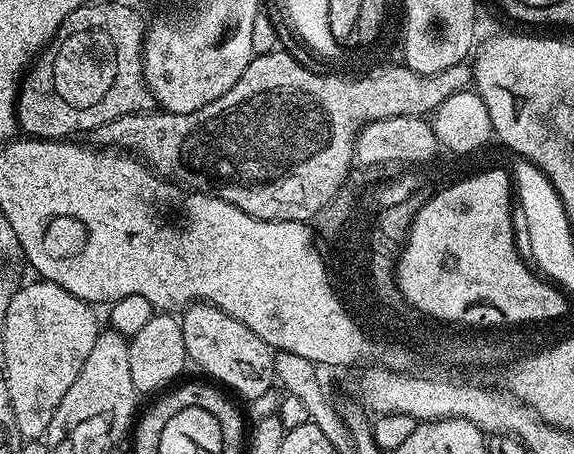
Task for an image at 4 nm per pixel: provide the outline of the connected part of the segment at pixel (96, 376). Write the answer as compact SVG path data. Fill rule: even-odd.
M112 329L102 330L97 336L91 353L84 362L82 371L70 389L64 394L59 407L55 409L54 416L57 423L65 423L65 413L83 415L83 401L87 399L87 411L93 411L91 415L97 415L97 411L105 411L105 407L113 407L113 403L125 403L125 399L139 399L135 385L131 385L131 364L129 361L129 339ZM95 399L99 399L99 405L95 405Z

